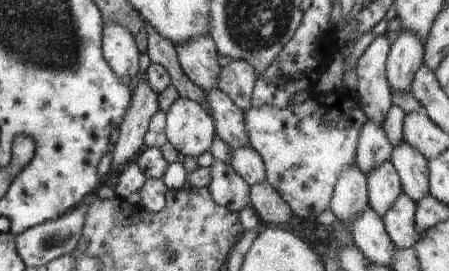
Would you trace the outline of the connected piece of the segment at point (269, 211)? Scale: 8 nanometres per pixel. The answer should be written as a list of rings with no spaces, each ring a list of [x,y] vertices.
[[[267,182],[249,188],[250,207],[261,221],[268,224],[286,224],[293,213],[282,196]]]

